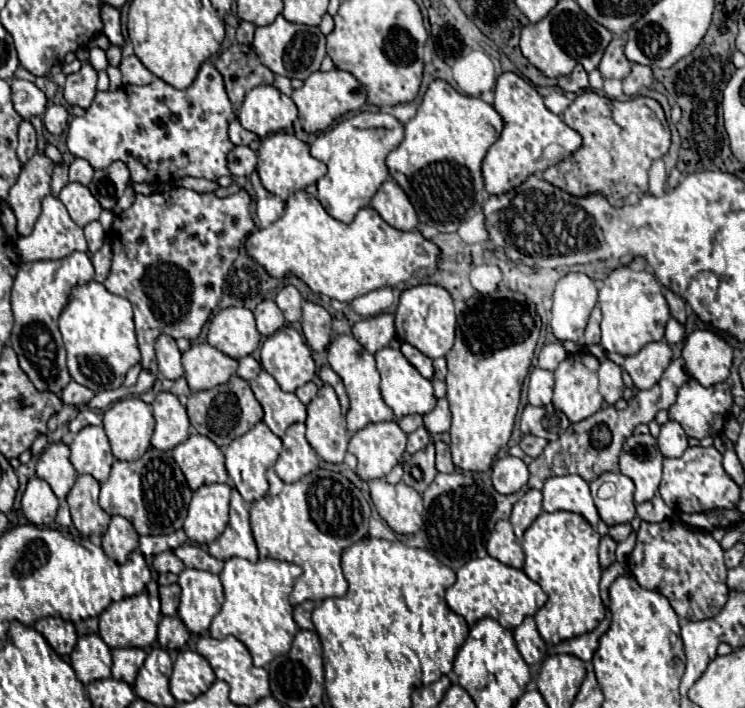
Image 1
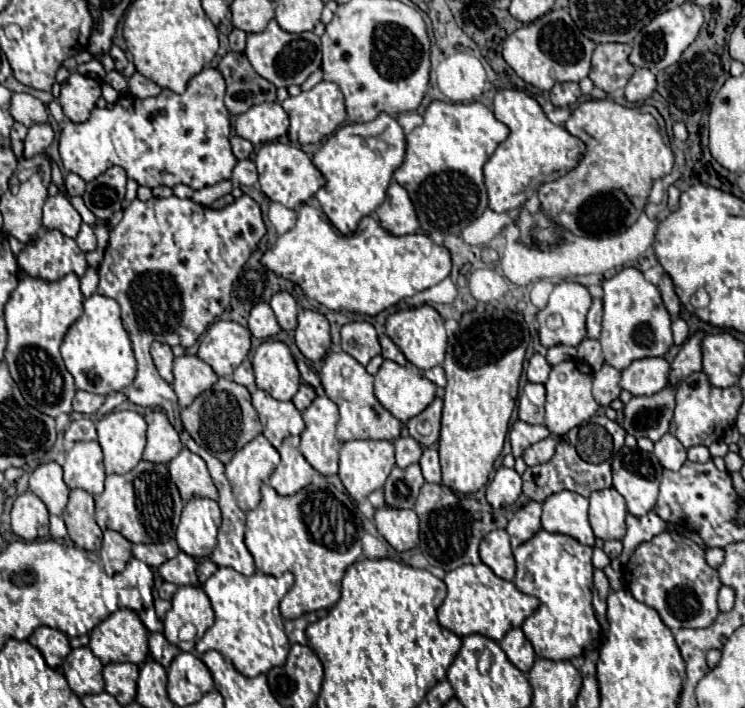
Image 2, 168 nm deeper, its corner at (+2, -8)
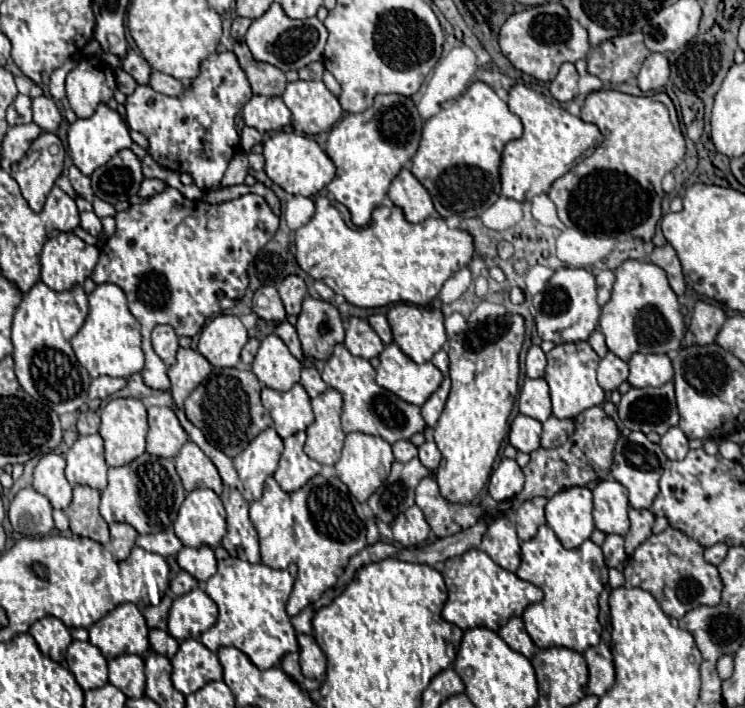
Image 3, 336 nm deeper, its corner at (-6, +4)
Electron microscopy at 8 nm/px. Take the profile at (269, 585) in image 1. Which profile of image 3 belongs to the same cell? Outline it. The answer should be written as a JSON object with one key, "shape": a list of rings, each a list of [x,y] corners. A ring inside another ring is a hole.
{"shape":[[[239,558],[219,560],[217,574],[203,584],[205,594],[219,608],[219,618],[215,626],[201,634],[201,642],[211,652],[217,652],[221,646],[233,646],[245,652],[259,670],[279,666],[285,654],[297,652],[295,630],[291,626],[291,618],[285,612],[295,576],[295,564],[291,564],[287,570],[273,570],[265,564],[251,564]]]}

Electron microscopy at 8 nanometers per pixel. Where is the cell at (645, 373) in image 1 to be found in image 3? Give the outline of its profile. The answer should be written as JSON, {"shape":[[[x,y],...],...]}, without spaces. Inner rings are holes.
{"shape":[[[635,354],[629,360],[627,382],[633,388],[661,386],[673,378],[673,364],[667,354]]]}

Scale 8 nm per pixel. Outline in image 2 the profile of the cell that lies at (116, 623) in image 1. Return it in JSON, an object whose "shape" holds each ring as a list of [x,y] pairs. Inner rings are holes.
{"shape":[[[121,608],[91,630],[89,648],[103,662],[133,662],[141,664],[149,654],[147,628],[139,614]]]}

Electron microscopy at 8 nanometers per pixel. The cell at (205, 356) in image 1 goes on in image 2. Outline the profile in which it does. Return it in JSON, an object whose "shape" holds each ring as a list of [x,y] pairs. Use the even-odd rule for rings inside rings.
{"shape":[[[189,354],[175,358],[173,374],[175,374],[173,390],[179,398],[181,408],[187,408],[195,400],[195,396],[209,390],[219,380],[219,376],[213,372],[209,364],[205,364],[199,356]]]}

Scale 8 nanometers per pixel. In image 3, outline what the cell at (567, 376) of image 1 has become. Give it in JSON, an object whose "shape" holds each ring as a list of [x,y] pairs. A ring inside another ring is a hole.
{"shape":[[[565,342],[555,346],[547,352],[547,368],[545,368],[545,382],[551,390],[553,402],[553,416],[557,418],[575,418],[583,410],[591,406],[601,406],[605,400],[603,388],[597,384],[597,366],[599,366],[597,352],[589,346],[589,342]]]}

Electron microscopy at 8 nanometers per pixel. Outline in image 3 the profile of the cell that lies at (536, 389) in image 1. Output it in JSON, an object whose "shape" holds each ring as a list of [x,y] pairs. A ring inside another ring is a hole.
{"shape":[[[525,378],[519,392],[519,412],[539,422],[545,422],[551,416],[549,386],[543,378],[537,378],[537,380]]]}

